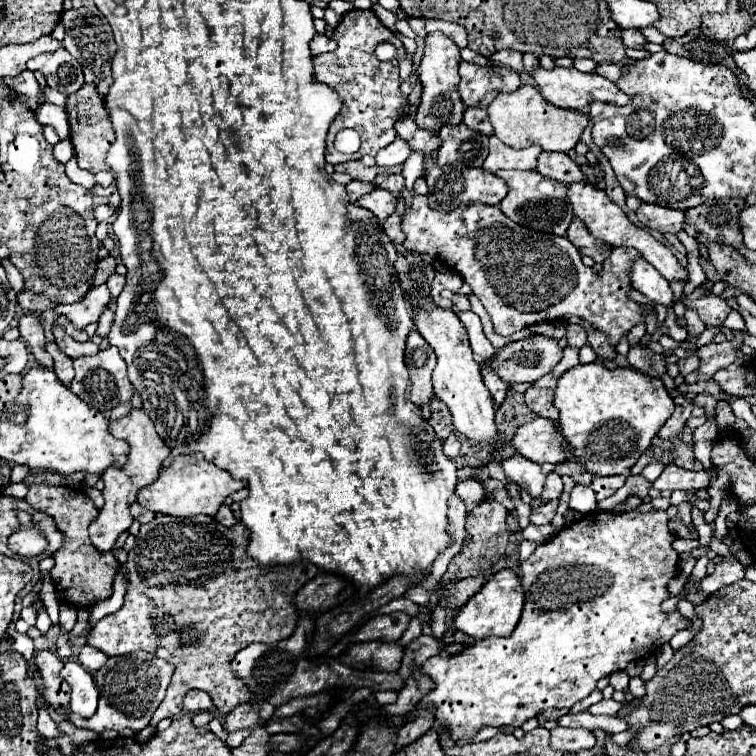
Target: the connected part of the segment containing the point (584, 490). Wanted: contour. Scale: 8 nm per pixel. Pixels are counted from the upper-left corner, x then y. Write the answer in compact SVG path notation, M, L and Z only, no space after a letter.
M576 484L569 495L569 506L571 509L583 514L597 511L595 493L590 486Z

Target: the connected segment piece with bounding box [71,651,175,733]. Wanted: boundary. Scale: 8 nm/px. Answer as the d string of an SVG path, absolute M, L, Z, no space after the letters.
M135 651L129 655L109 657L109 661L97 671L97 687L99 687L99 709L93 717L81 719L71 713L71 723L81 729L91 729L95 733L103 731L123 731L133 729L141 731L149 725L155 709L165 697L165 689L173 675L173 665L155 657L153 653Z

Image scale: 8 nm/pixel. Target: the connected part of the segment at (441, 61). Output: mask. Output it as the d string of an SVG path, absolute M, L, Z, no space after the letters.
M429 33L425 39L425 55L421 59L421 65L417 69L419 73L419 81L423 83L423 95L421 95L421 103L419 109L415 113L415 123L419 129L427 129L431 133L437 133L441 127L445 125L459 125L463 121L463 103L459 97L459 73L457 73L457 65L459 65L461 57L459 57L459 47L445 37L443 33Z

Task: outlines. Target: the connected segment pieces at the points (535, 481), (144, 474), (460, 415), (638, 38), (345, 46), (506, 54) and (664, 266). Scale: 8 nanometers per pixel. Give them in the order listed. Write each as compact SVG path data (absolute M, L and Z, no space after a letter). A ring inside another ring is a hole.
M515 453L503 461L503 471L511 481L515 481L533 499L541 497L541 489L545 481L545 473L541 471L541 465L531 463L525 457L519 457L519 453Z
M133 409L127 417L111 421L109 423L109 431L117 437L117 439L125 439L131 449L127 455L127 463L123 467L115 467L111 465L101 479L105 481L105 489L103 489L103 497L105 497L105 505L99 511L97 519L89 525L89 535L91 535L91 543L99 549L99 551L109 551L115 545L115 539L119 537L119 533L127 531L131 527L131 513L129 513L129 505L135 501L137 491L145 485L149 485L151 481L155 481L155 477L159 475L161 463L163 459L169 455L167 445L163 443L163 439L155 433L155 427L151 425L151 419L143 413L143 409Z
M419 301L413 303L413 323L437 355L433 389L435 395L449 407L455 429L467 437L469 445L495 445L499 437L499 429L495 423L495 405L483 383L481 365L473 359L467 329L459 321L459 317L453 311L437 307L433 301Z
M633 29L623 31L623 33L621 33L621 37L623 37L625 45L627 45L627 47L631 47L631 49L643 49L643 47L647 45L645 35L643 35L643 33L633 33Z
M351 9L349 13L345 13L341 17L339 25L335 27L331 39L337 43L337 49L333 53L315 57L313 67L315 67L317 79L321 83L327 83L329 87L333 87L337 91L341 103L343 103L339 115L331 123L331 129L329 129L329 135L327 135L327 151L325 151L327 163L337 165L337 163L343 163L343 161L355 161L363 155L373 155L375 157L379 149L393 143L395 137L397 137L393 125L399 119L409 115L409 101L407 101L407 97L403 97L403 93L399 89L399 85L401 85L401 81L399 81L399 63L401 63L401 59L405 59L405 47L375 17L373 11ZM383 39L389 39L397 47L397 57L391 63L381 63L373 55L375 45ZM343 127L355 129L361 137L361 149L353 155L337 153L335 147L333 147L333 139Z
M506 49L499 50L491 57L489 57L489 59L494 63L501 63L502 65L509 67L517 72L522 72L524 70L522 58L522 53Z
M571 183L567 187L567 197L571 201L571 207L575 211L575 217L579 217L585 227L589 229L589 233L597 239L603 239L605 243L609 243L611 247L619 247L619 245L627 245L627 247L635 247L641 251L641 255L667 279L667 281L687 281L687 269L683 269L679 265L679 261L675 259L675 255L671 253L669 247L665 247L663 243L659 243L649 231L635 227L629 217L621 211L621 207L617 207L607 195L605 191L595 189L591 183Z

